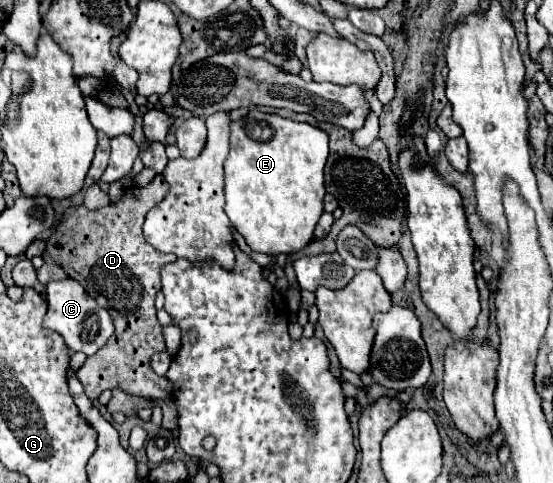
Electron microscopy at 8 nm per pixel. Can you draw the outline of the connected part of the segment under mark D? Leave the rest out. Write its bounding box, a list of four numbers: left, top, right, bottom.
[43,175,175,401]

